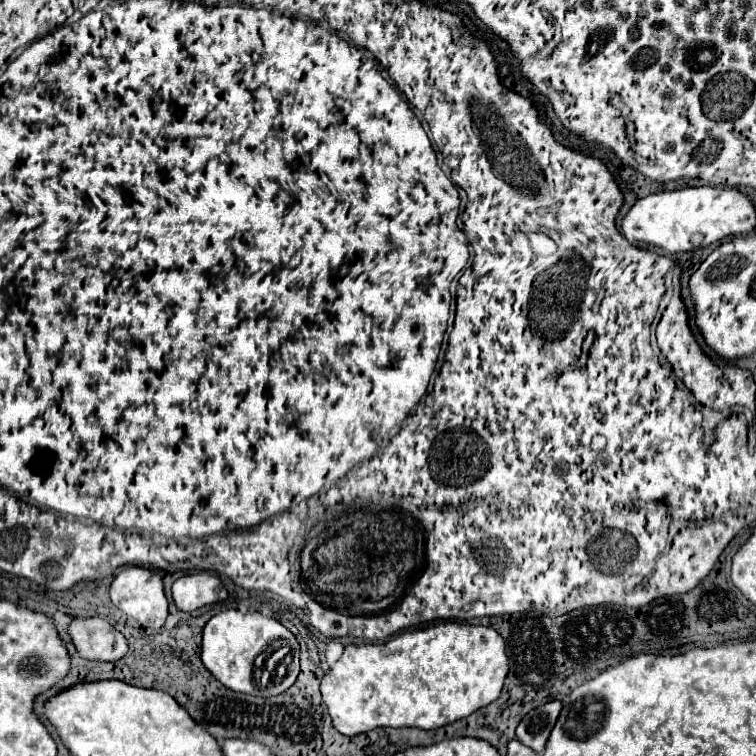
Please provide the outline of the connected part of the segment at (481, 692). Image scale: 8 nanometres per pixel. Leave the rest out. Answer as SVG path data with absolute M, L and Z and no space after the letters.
M446 621L424 629L404 631L384 643L348 645L342 657L324 675L320 691L332 717L332 725L342 735L358 735L376 727L436 729L464 719L480 707L496 701L502 693L508 671L510 665L506 657L506 645L500 633L484 625Z

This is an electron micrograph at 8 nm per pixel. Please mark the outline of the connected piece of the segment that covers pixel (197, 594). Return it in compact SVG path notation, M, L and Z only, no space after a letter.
M198 571L176 579L172 585L172 597L180 611L196 611L204 605L224 601L228 597L228 591L218 575Z

